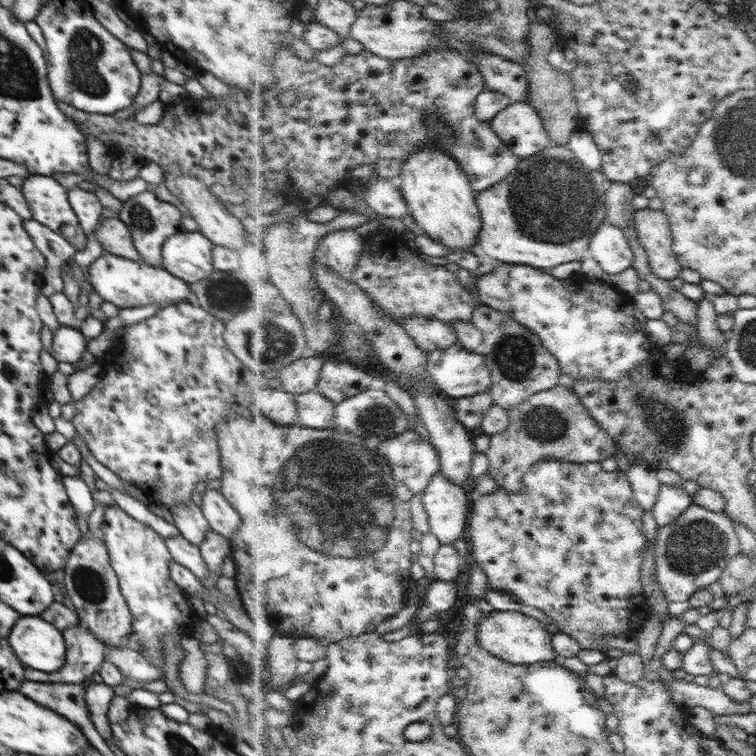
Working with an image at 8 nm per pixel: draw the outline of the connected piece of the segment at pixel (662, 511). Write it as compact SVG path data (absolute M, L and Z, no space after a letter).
M662 485L662 492L655 506L655 517L661 527L676 522L695 504L695 498L683 486Z

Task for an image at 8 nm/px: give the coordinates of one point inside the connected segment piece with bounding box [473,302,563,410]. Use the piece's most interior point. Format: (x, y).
(522, 366)

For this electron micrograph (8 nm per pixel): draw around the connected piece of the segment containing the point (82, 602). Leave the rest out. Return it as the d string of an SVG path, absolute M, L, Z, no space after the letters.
M88 531L81 535L64 565L67 597L74 603L75 613L100 641L126 648L131 635L132 616L119 590L119 580L110 564L110 555L100 534Z

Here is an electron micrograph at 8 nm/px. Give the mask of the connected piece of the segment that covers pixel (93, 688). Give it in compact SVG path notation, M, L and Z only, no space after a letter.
M98 683L90 685L85 692L85 702L90 712L89 720L98 732L98 735L105 740L113 741L111 732L111 723L108 719L108 710L110 710L110 702L114 696L114 690L106 683Z

